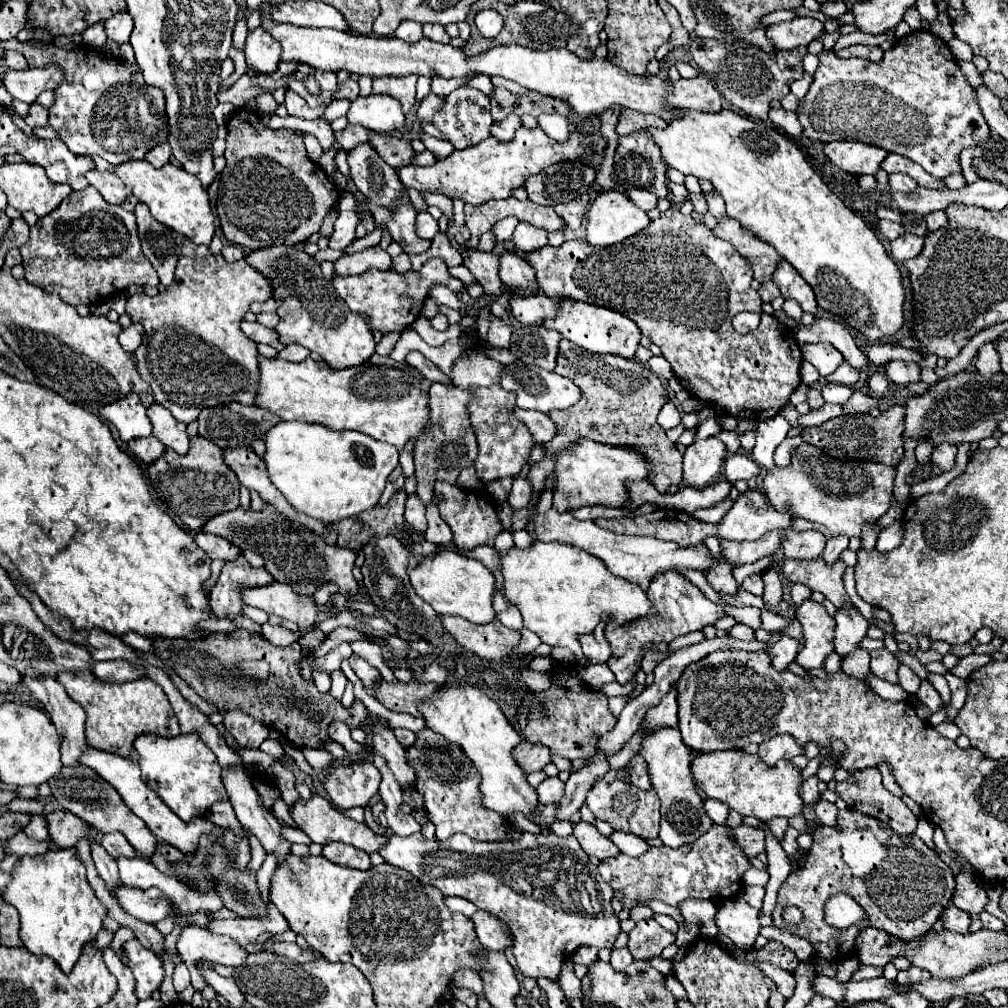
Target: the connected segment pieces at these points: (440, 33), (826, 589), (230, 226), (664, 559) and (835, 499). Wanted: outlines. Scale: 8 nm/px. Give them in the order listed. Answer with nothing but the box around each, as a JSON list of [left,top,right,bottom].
[[424,23,450,43],[780,557,850,609],[216,109,338,249],[532,507,714,589],[762,443,896,537]]

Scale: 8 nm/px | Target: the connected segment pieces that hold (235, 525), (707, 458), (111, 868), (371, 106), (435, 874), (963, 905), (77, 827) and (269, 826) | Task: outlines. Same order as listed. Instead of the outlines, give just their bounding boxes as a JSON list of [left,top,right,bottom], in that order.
[[200,505,358,595],[682,437,726,487],[92,841,120,891],[348,95,404,133],[378,833,620,981],[952,869,988,915],[46,811,90,849],[222,765,290,861]]

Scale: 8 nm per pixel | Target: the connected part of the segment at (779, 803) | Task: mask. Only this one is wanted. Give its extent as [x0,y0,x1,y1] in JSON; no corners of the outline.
[692,749,804,821]

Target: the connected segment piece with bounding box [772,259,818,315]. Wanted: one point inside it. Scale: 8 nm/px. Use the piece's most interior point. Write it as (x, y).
(788, 280)

